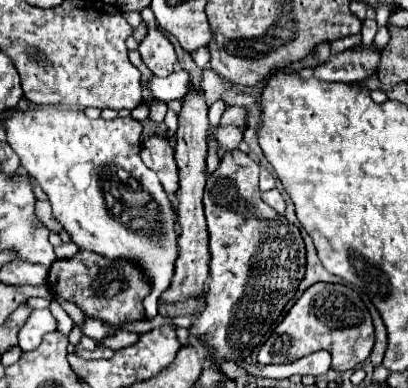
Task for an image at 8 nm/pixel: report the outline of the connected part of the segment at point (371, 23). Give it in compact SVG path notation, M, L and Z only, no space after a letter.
M364 19L364 23L362 23L362 43L364 45L370 45L370 43L374 43L374 35L376 35L376 31L378 31L378 25L376 25L376 21L374 19Z

